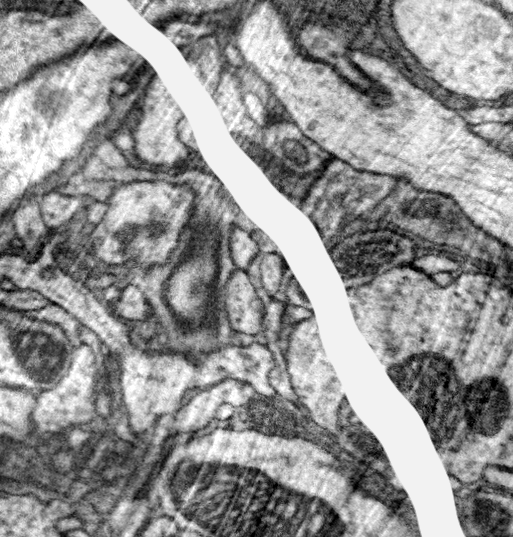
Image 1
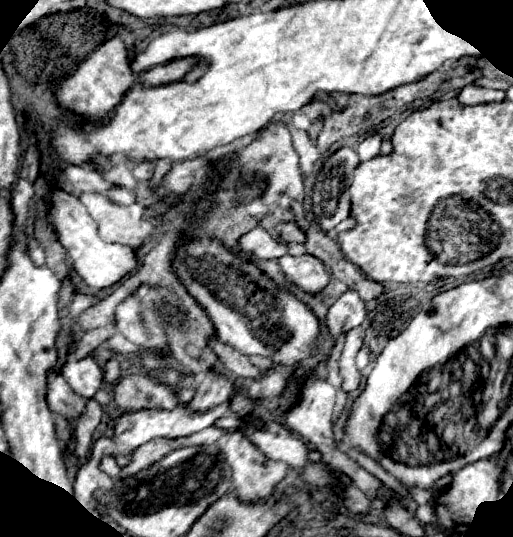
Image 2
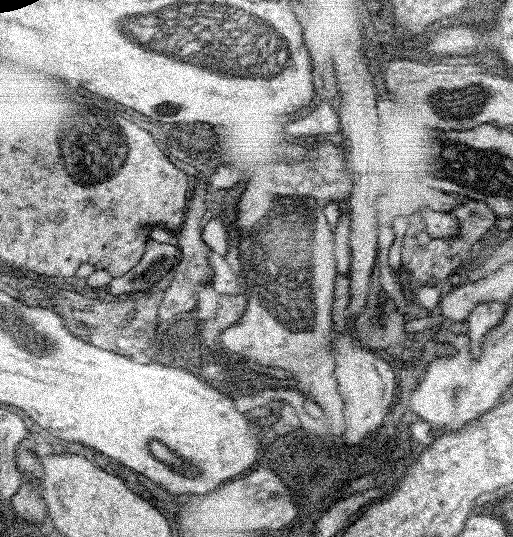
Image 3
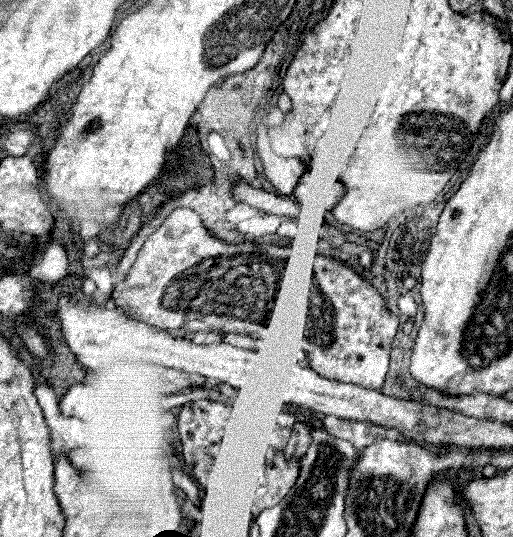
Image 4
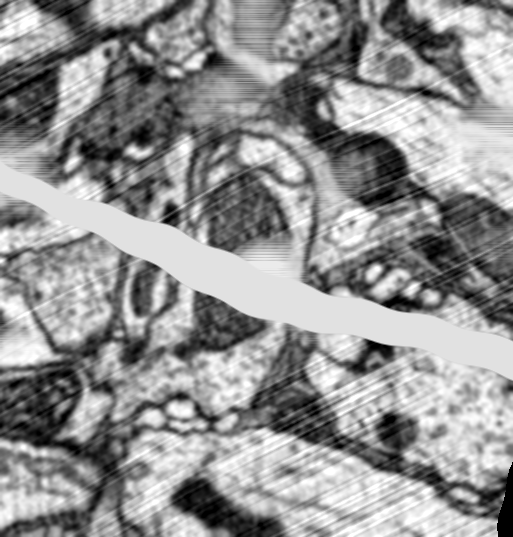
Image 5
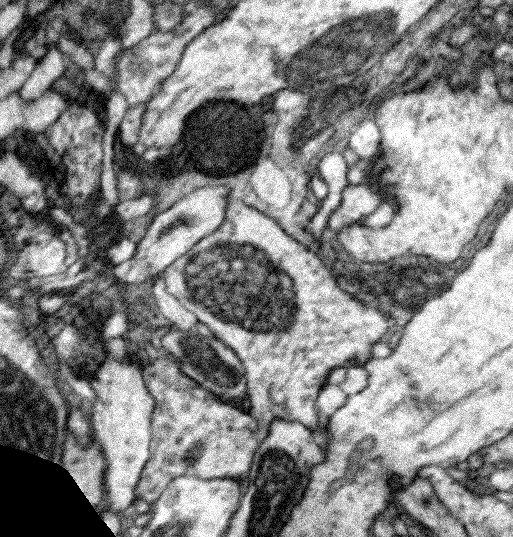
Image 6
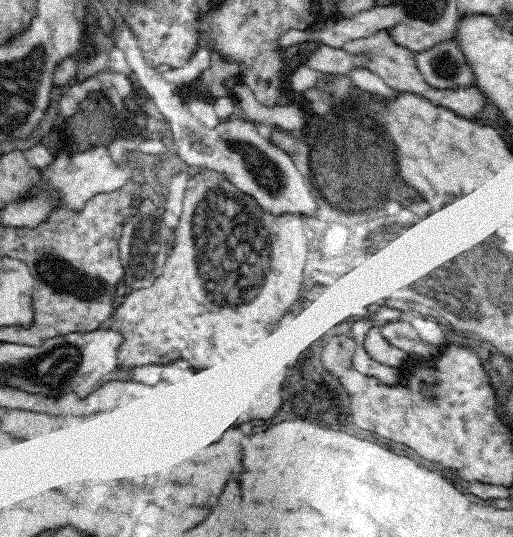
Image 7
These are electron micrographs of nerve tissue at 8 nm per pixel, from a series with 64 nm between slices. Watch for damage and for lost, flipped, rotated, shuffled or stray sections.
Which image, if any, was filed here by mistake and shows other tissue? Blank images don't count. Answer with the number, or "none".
none

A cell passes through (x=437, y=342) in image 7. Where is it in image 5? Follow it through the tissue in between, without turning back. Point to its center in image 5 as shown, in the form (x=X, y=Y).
(x=429, y=296)

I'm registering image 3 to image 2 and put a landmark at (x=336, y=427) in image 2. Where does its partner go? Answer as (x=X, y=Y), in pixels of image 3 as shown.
(x=309, y=101)

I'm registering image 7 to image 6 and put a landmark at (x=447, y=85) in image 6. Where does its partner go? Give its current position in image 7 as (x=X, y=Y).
(x=506, y=392)

